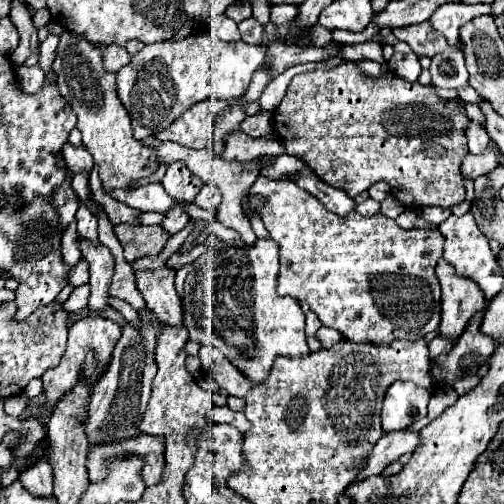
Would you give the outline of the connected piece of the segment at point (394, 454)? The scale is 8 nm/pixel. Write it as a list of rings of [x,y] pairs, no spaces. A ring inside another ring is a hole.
[[[400,430],[400,432],[384,434],[376,444],[376,448],[368,454],[368,460],[364,462],[364,468],[360,468],[354,482],[366,480],[370,476],[380,476],[388,464],[396,462],[406,452],[414,452],[418,444],[420,444],[418,432]]]

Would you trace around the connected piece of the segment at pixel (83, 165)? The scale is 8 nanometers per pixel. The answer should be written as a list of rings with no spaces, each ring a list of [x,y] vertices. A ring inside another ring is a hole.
[[[66,142],[62,152],[64,152],[64,158],[66,158],[68,166],[72,168],[72,172],[80,172],[80,170],[88,170],[90,172],[92,170],[94,160],[92,160],[90,152],[84,146],[72,146],[70,142]]]

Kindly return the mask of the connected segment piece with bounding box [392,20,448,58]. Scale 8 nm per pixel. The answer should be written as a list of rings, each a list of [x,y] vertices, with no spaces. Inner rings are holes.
[[[428,20],[414,24],[414,26],[394,28],[392,32],[400,42],[406,42],[416,56],[432,58],[432,56],[436,56],[448,48],[446,38],[438,30],[434,30]]]

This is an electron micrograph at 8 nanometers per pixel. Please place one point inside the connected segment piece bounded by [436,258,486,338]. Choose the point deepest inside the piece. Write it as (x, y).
(460, 302)

